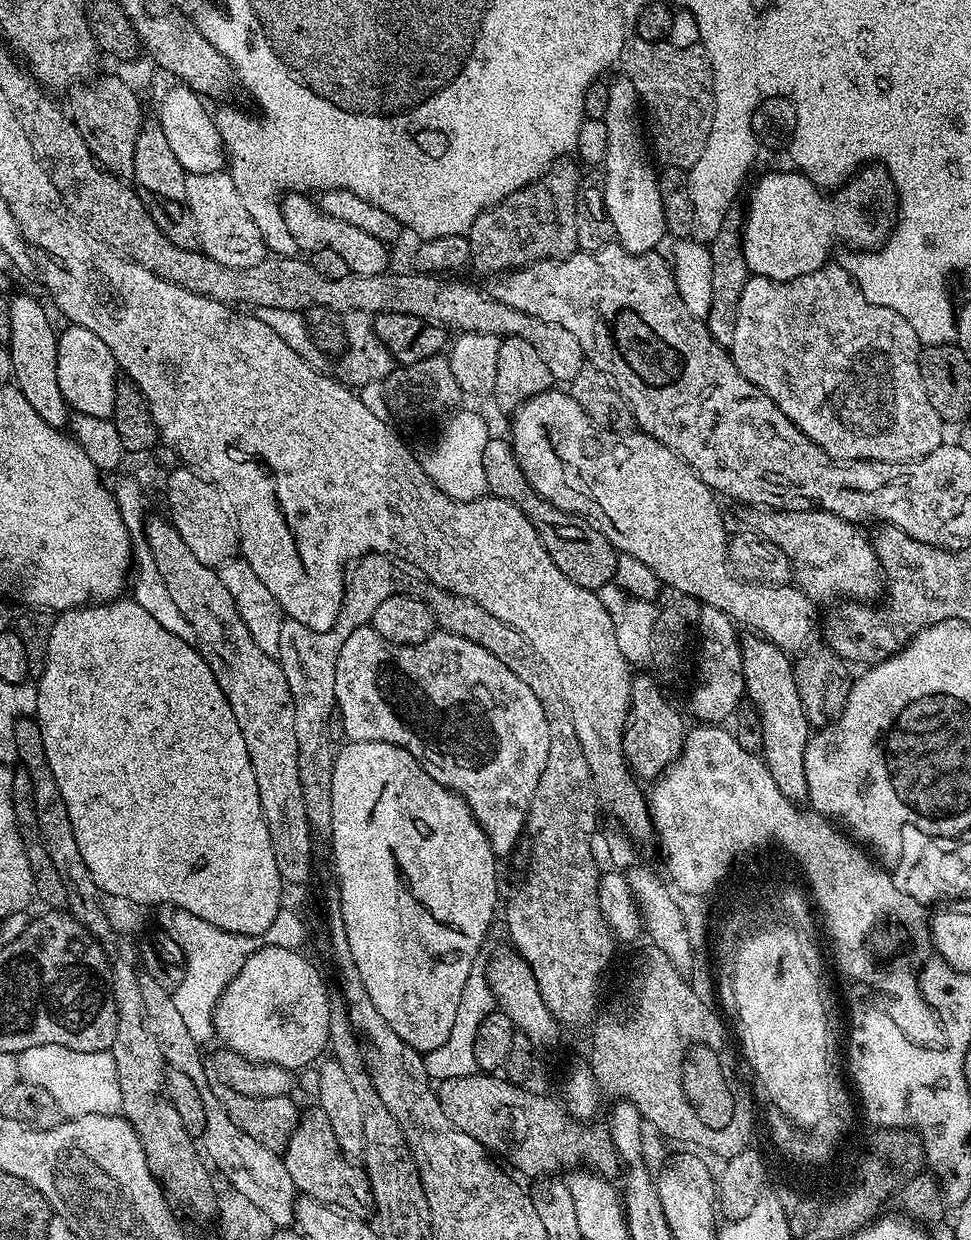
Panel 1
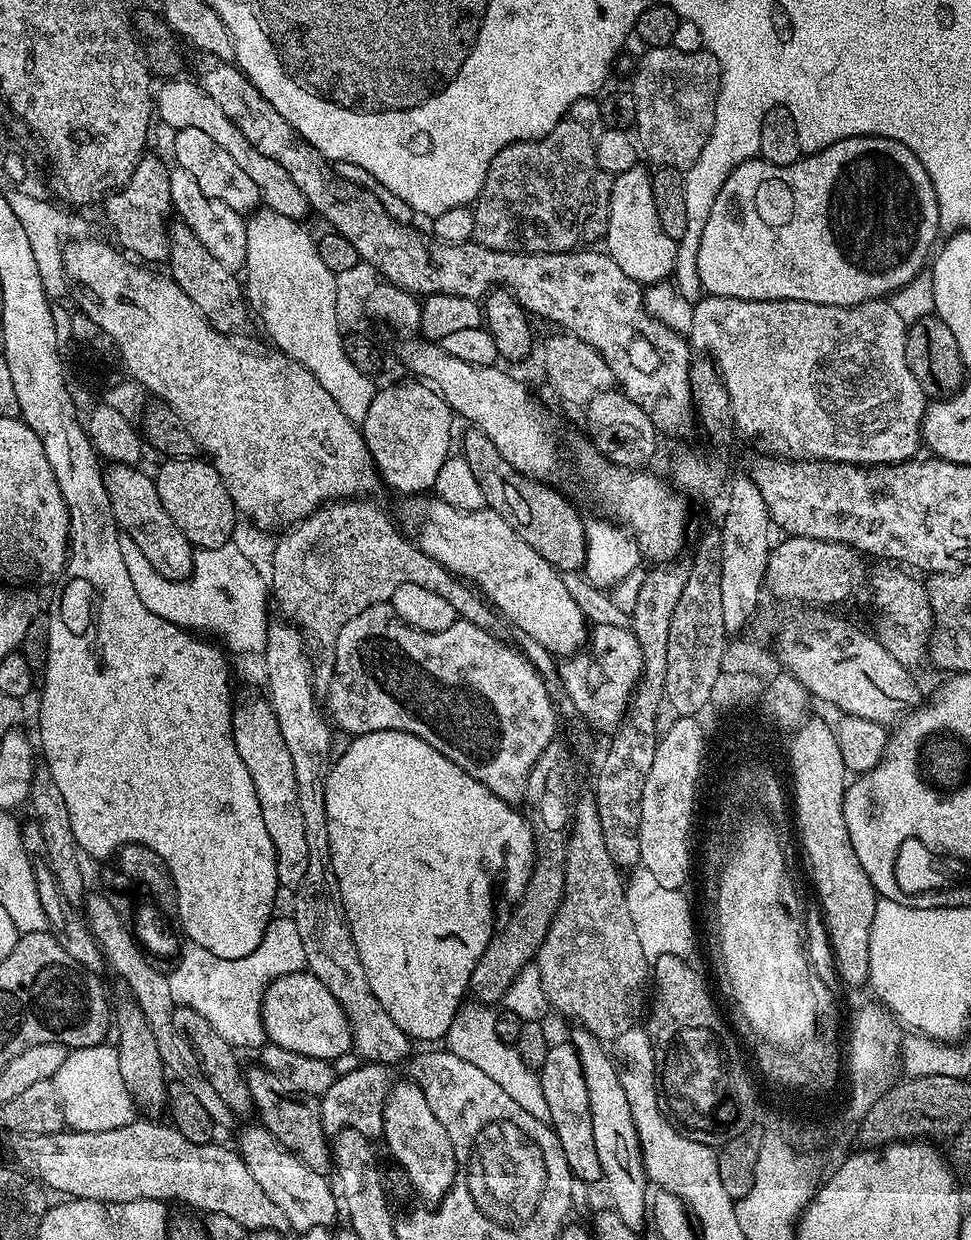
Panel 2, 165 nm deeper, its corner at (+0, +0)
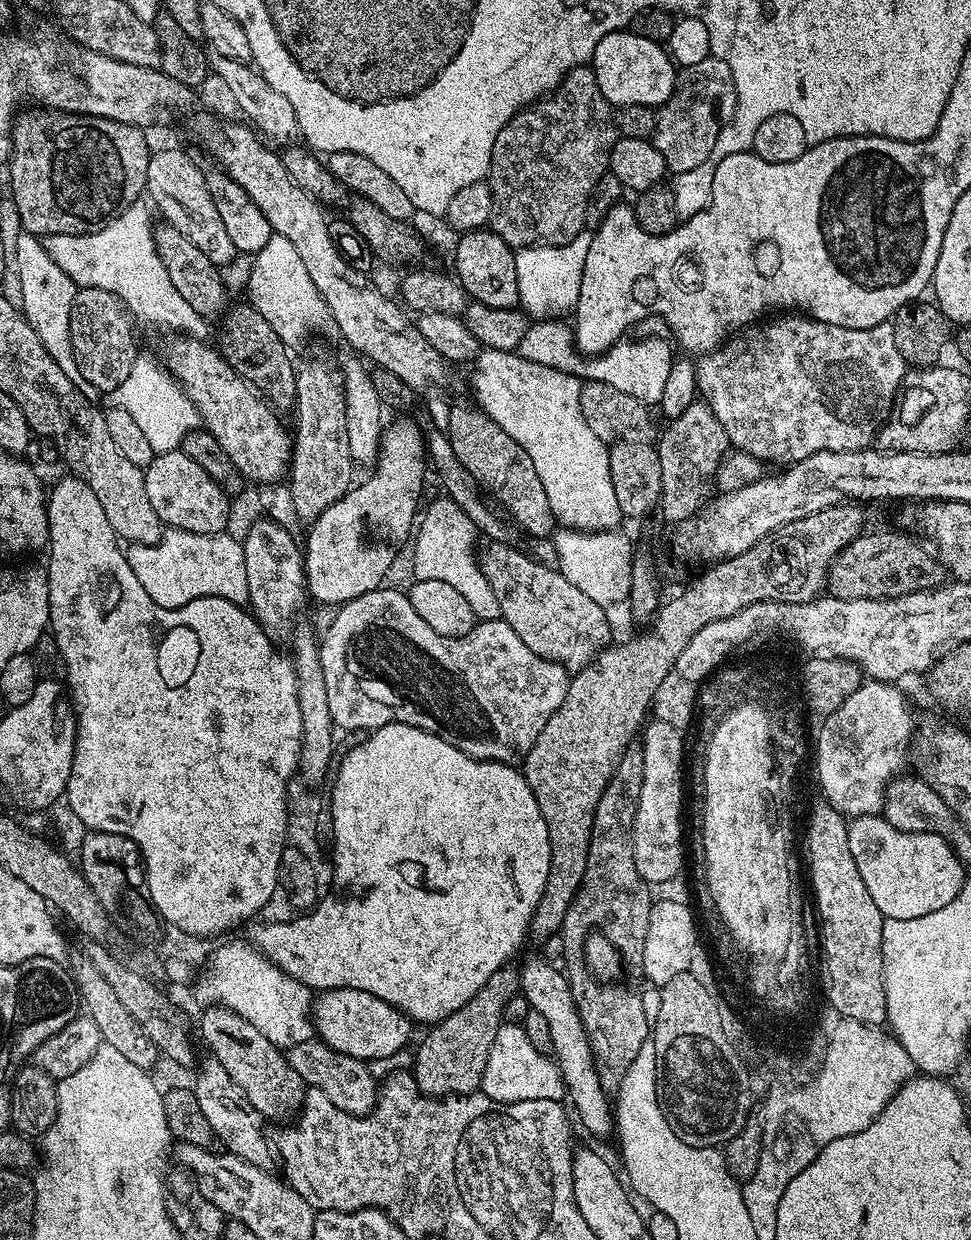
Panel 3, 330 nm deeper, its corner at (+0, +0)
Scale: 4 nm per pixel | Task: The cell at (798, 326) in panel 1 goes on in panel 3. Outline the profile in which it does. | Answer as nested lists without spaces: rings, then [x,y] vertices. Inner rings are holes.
[[[780,314],[775,318],[757,322],[725,340],[719,348],[713,348],[712,351],[703,353],[695,361],[695,366],[699,395],[717,416],[718,422],[722,424],[731,447],[750,454],[761,462],[773,460],[774,463],[780,464],[776,466],[794,464],[797,460],[819,452],[841,452],[842,450],[858,450],[869,447],[873,443],[876,433],[880,431],[880,425],[888,419],[893,411],[894,401],[901,391],[906,375],[906,365],[902,354],[898,354],[898,346],[894,343],[894,330],[891,323],[870,326],[866,330],[850,330],[846,326],[830,326],[826,322],[814,320],[811,316],[803,314]]]

